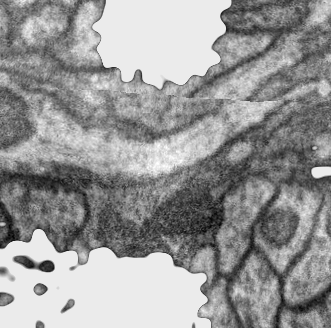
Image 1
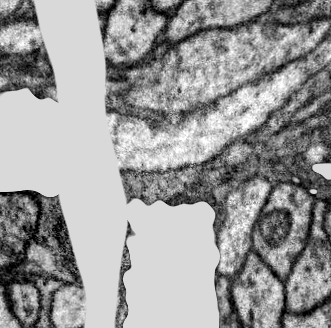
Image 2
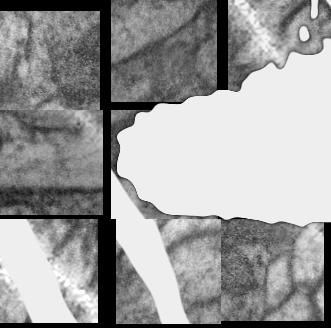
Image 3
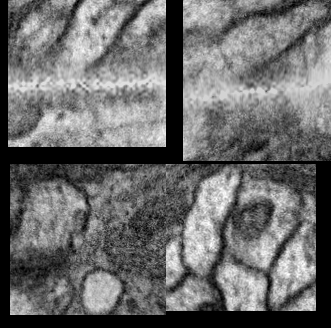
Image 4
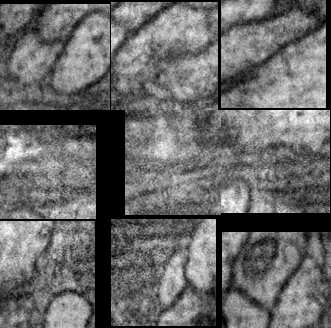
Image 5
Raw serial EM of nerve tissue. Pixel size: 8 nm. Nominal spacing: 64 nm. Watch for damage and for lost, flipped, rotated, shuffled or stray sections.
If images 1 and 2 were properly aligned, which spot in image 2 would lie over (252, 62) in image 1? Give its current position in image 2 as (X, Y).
(303, 58)

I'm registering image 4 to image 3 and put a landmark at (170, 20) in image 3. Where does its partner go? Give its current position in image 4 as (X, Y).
(274, 40)

